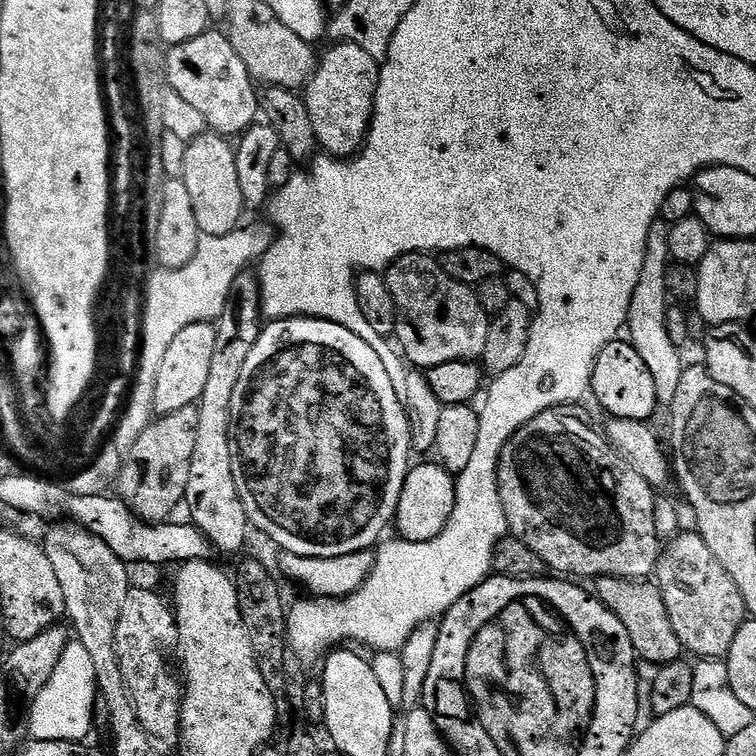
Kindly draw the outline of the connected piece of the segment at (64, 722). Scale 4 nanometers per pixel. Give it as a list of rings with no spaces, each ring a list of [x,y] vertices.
[[[69,642],[50,682],[42,688],[38,698],[32,703],[32,713],[28,716],[28,736],[33,740],[74,740],[87,741],[92,728],[92,715],[96,712],[98,691],[94,661],[89,651],[79,642]]]

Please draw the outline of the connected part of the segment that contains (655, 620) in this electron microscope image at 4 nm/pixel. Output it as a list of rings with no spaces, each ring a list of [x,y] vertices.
[[[617,576],[599,577],[595,584],[596,598],[626,627],[631,644],[641,661],[646,660],[651,666],[659,666],[683,657],[683,648],[674,632],[674,626],[670,623],[670,616],[658,584],[650,580],[635,581],[620,579]]]

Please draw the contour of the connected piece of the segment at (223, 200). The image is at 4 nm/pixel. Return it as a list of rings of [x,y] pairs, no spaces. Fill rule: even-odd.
[[[205,134],[196,140],[187,141],[185,150],[184,185],[190,190],[190,203],[194,205],[194,218],[198,218],[198,226],[205,236],[230,234],[235,228],[241,227],[240,220],[246,215],[242,186],[238,184],[238,166],[236,165],[235,147],[219,134]]]

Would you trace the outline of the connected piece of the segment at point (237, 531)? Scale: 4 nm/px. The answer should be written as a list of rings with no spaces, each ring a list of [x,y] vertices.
[[[246,271],[234,282],[228,308],[216,324],[218,350],[214,350],[210,379],[206,381],[206,390],[202,390],[198,405],[198,446],[194,446],[186,497],[186,508],[192,511],[191,523],[202,530],[217,553],[242,551],[250,533],[248,515],[242,506],[242,498],[238,498],[238,486],[234,486],[230,406],[234,402],[238,378],[242,378],[242,366],[246,366],[246,358],[250,358],[250,350],[254,350],[254,342],[258,342],[261,331],[260,282],[251,271]]]

